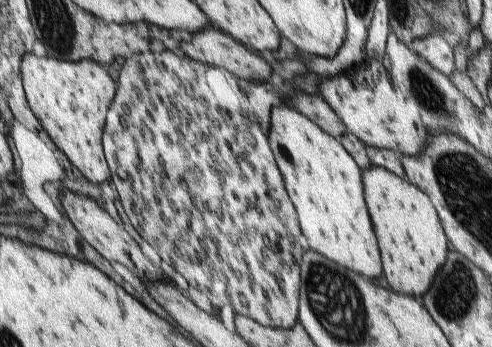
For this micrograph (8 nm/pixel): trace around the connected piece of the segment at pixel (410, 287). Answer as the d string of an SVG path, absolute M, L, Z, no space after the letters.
M380 166L366 168L362 172L362 183L365 204L378 242L384 278L396 292L422 296L428 292L432 278L436 277L448 254L448 240L444 236L434 204L407 178Z

